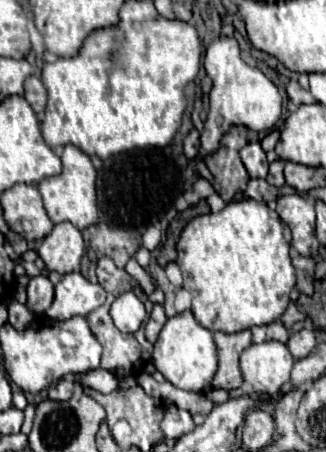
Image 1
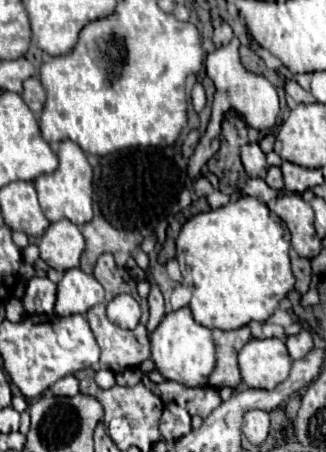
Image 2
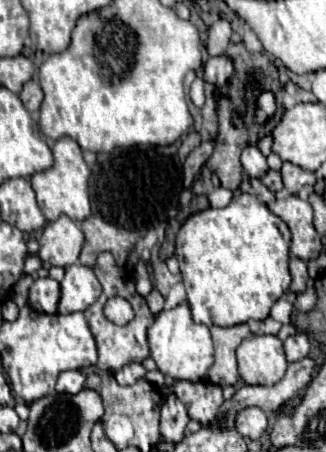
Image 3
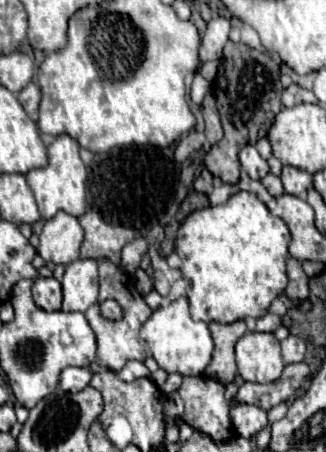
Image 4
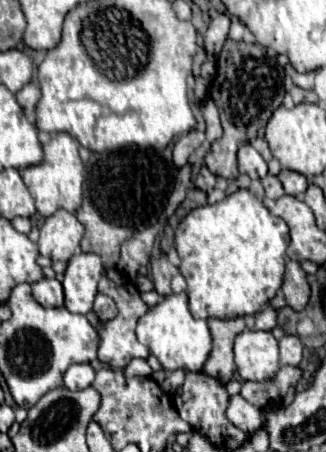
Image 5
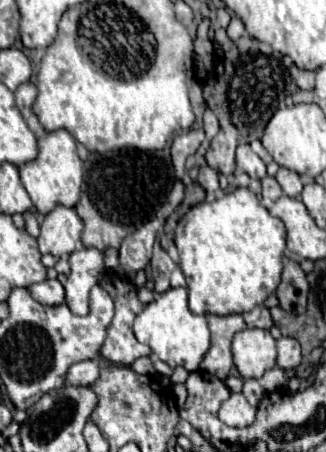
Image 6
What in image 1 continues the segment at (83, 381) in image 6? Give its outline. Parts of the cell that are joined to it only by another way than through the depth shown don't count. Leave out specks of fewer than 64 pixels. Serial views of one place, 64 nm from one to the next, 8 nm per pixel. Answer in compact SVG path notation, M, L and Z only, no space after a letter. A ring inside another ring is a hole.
M58 380L48 388L48 398L50 400L68 400L74 392L74 382L72 380Z

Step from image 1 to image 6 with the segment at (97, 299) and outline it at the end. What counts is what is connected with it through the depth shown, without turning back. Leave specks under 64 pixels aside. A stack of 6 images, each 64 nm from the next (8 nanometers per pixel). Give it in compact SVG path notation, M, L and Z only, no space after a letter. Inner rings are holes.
M80 248L70 254L70 276L66 282L66 304L78 314L88 314L88 294L90 288L100 280L104 272L104 256L96 248Z

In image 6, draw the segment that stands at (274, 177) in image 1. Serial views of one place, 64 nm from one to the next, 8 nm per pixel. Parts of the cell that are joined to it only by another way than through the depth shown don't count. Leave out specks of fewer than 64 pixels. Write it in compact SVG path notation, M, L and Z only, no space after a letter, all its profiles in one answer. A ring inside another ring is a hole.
M266 176L266 178L262 180L262 196L264 196L264 198L270 198L270 200L278 200L278 198L282 196L280 184L278 184L274 178Z

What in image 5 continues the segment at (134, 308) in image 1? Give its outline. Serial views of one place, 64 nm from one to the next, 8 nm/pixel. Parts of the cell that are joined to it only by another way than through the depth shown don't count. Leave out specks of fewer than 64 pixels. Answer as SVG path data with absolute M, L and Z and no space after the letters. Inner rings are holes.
M96 294L96 300L94 300L94 314L98 316L100 322L106 322L110 320L112 316L116 316L116 304L110 296L104 296L104 294Z

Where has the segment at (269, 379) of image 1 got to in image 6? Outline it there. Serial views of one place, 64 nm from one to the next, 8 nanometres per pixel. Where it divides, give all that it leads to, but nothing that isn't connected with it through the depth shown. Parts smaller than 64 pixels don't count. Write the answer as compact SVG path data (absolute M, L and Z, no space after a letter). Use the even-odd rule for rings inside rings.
M244 328L232 340L232 356L242 378L260 378L276 366L276 340L268 330Z

